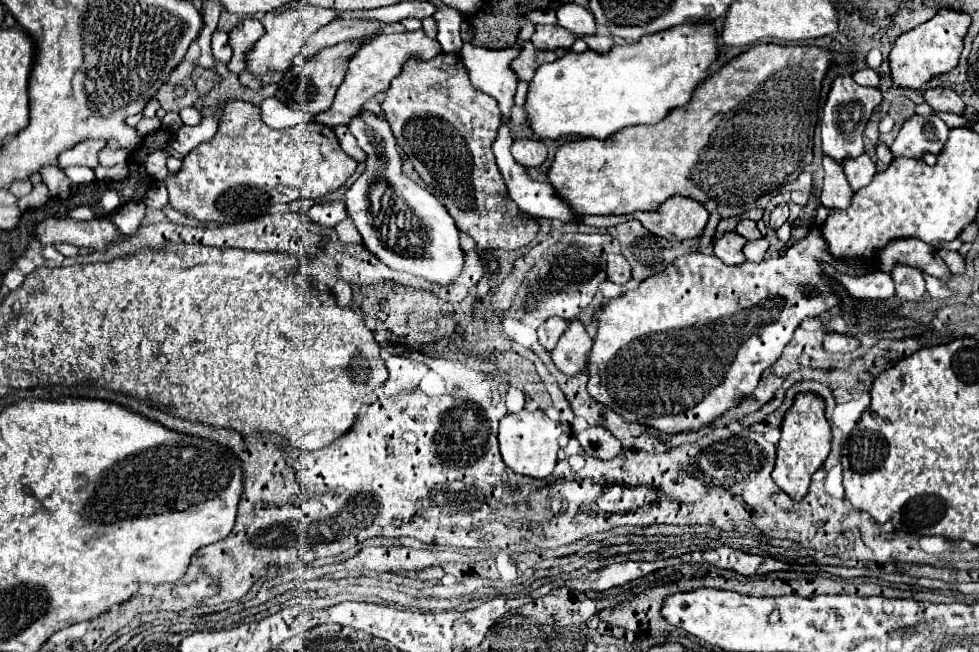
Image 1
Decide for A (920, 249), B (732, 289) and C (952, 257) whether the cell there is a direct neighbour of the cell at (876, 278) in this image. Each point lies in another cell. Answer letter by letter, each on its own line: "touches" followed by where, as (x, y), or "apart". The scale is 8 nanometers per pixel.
A: touches (882, 271)
B: touches (840, 272)
C: apart

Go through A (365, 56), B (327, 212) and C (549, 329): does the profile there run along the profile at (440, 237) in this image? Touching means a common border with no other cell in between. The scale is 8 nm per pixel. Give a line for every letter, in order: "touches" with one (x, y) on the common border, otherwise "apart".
A: touches (353, 116)
B: touches (345, 207)
C: apart

